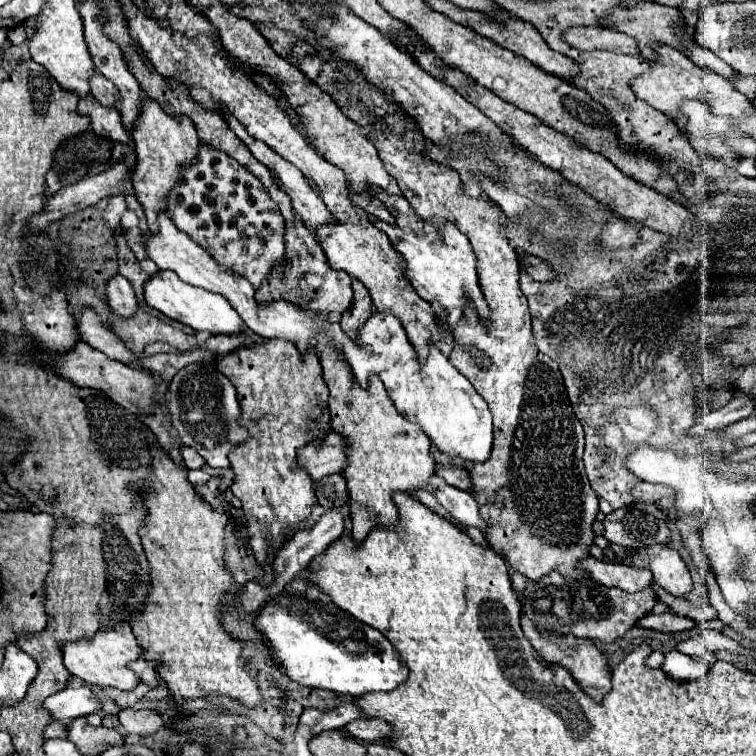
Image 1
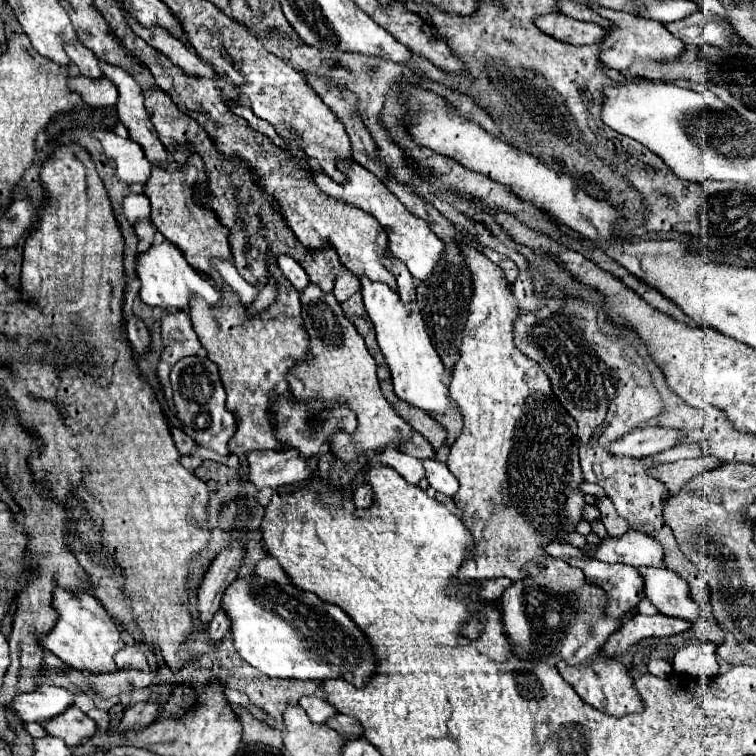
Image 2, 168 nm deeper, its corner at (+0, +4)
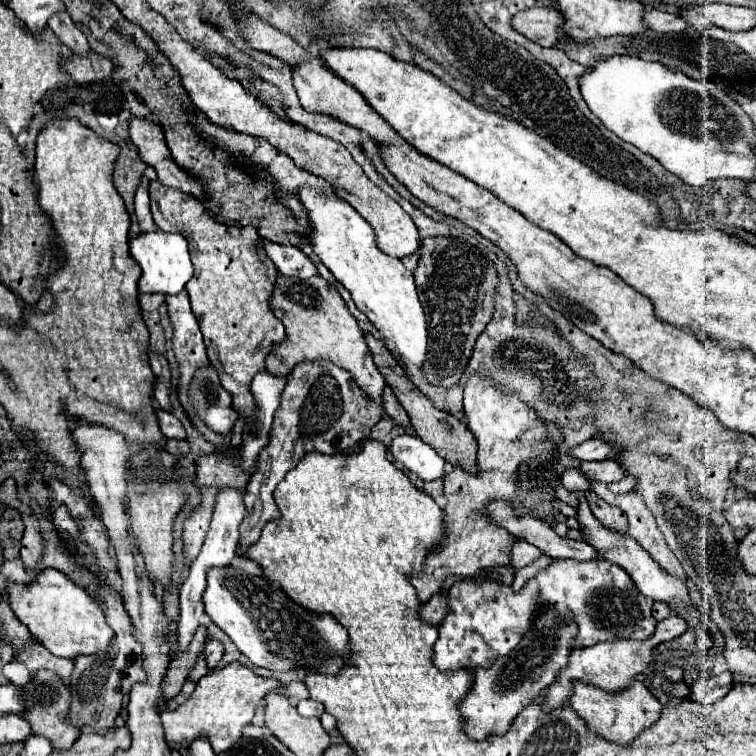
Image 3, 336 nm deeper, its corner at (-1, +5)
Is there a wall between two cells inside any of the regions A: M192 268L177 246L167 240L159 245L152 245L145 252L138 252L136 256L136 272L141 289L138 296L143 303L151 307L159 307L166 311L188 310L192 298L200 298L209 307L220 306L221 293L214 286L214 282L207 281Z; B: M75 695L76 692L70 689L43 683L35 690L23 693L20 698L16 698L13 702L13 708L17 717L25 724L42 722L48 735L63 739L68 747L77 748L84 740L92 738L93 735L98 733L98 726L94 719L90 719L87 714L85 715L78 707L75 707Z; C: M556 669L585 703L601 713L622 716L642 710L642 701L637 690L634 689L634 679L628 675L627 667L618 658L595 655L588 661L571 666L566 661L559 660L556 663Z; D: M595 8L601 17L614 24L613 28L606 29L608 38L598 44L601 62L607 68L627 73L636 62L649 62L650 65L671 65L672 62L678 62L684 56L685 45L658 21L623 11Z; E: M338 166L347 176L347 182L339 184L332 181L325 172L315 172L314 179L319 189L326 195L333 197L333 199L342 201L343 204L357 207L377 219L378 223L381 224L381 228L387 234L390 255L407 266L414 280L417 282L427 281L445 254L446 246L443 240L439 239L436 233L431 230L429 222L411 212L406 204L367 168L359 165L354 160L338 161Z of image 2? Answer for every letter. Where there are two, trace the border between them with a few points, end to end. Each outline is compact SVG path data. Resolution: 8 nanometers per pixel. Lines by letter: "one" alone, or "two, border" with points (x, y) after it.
A: one
B: two, border (74, 706), (71, 705), (62, 713), (42, 722)
C: one
D: one
E: one

